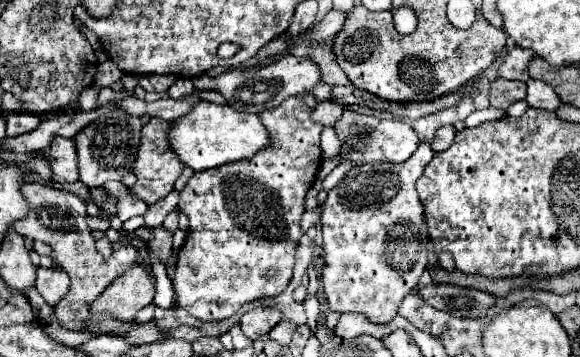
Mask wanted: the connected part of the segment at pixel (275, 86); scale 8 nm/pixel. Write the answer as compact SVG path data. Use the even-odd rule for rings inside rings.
M285 56L281 60L277 60L275 64L269 64L265 68L245 68L245 70L231 70L221 74L219 78L209 78L207 74L201 74L197 78L193 78L195 88L211 88L217 92L221 92L227 98L227 104L237 108L239 112L255 112L259 114L265 108L273 108L279 106L283 100L287 100L289 96L297 96L297 94L307 94L311 92L317 84L321 82L321 70L319 66L309 60L309 58L297 58L297 56Z

